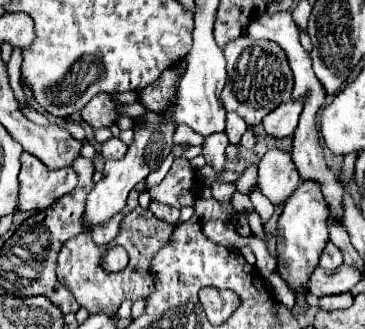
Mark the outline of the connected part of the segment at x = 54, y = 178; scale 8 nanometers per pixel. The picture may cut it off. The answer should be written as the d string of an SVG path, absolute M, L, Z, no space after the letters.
M27 151L21 155L19 175L21 187L17 211L43 211L63 195L71 193L77 185L77 173L73 167L51 171L41 159Z

